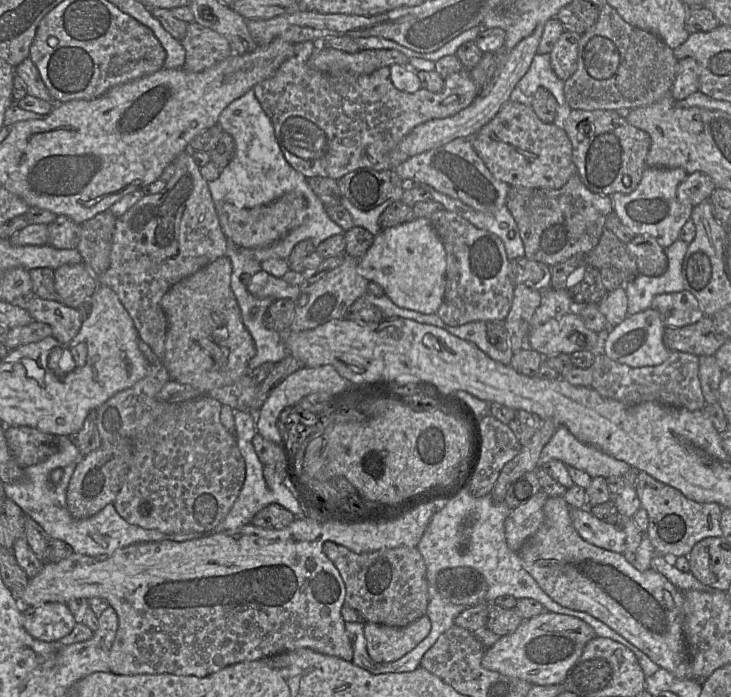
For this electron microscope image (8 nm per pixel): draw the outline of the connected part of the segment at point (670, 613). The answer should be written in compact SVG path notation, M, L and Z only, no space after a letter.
M552 496L547 499L542 526L518 551L523 568L556 603L571 610L588 613L605 623L676 678L692 679L682 627L684 592L657 571L639 571L622 553L609 551L585 541L572 524L570 508L563 497Z

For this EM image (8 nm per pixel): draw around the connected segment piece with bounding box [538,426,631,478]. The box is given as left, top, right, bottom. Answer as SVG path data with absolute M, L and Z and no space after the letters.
M558 426L542 449L538 466L551 460L560 460L566 466L578 468L591 478L624 476L631 469L628 463L581 442L565 426Z

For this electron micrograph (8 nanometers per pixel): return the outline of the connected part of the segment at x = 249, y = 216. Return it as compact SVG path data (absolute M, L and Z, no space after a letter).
M287 193L272 203L254 208L241 208L231 203L217 203L216 212L227 239L239 247L255 249L275 243L300 226L306 219L307 206L302 197L295 193Z

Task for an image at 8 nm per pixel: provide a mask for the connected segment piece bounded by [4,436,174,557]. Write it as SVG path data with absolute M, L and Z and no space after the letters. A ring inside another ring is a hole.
M58 436L58 451L55 454L43 462L25 467L25 474L23 476L23 480L20 483L4 483L6 498L15 502L27 516L31 517L35 522L37 522L43 528L49 538L63 540L72 547L76 554L93 557L111 555L117 549L127 547L132 544L172 541L168 539L168 537L172 537L174 534L166 534L155 529L144 529L138 525L128 523L118 514L113 503L107 504L102 510L89 518L80 520L72 518L69 510L67 509L66 494L69 482L79 458L79 448L71 443L68 436ZM56 468L63 469L63 476L60 482L54 486L49 482L49 474Z

